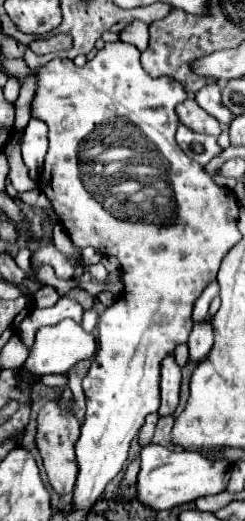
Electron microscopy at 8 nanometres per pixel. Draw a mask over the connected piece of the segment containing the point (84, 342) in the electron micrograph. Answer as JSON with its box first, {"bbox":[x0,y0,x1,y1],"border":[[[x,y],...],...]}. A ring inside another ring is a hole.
{"bbox":[25,320,97,376],"border":[[[63,320],[57,326],[49,326],[49,328],[41,328],[37,332],[35,344],[29,352],[29,358],[25,360],[25,368],[35,374],[35,376],[43,376],[43,374],[67,374],[77,362],[91,358],[95,354],[97,346],[95,340],[89,332],[85,332],[79,324],[75,324],[73,320]]]}

